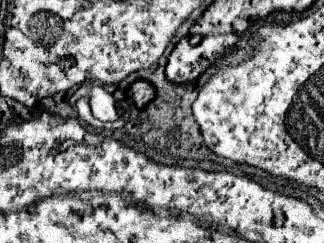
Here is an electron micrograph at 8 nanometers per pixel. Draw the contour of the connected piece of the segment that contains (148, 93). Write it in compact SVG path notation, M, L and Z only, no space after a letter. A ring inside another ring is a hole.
M136 80L130 86L130 92L132 92L132 98L134 98L134 102L136 102L138 108L144 108L156 96L154 86L150 82L146 82L146 80Z

